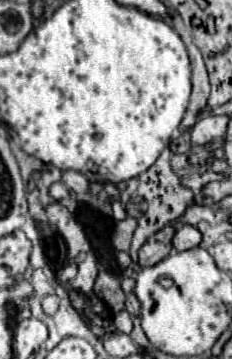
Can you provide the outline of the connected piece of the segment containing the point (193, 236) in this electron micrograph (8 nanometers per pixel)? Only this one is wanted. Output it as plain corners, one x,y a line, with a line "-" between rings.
181,225
177,231
175,231
175,237
173,237
173,247
177,251
187,251
187,249
193,249
201,243
203,235
197,227
193,225

